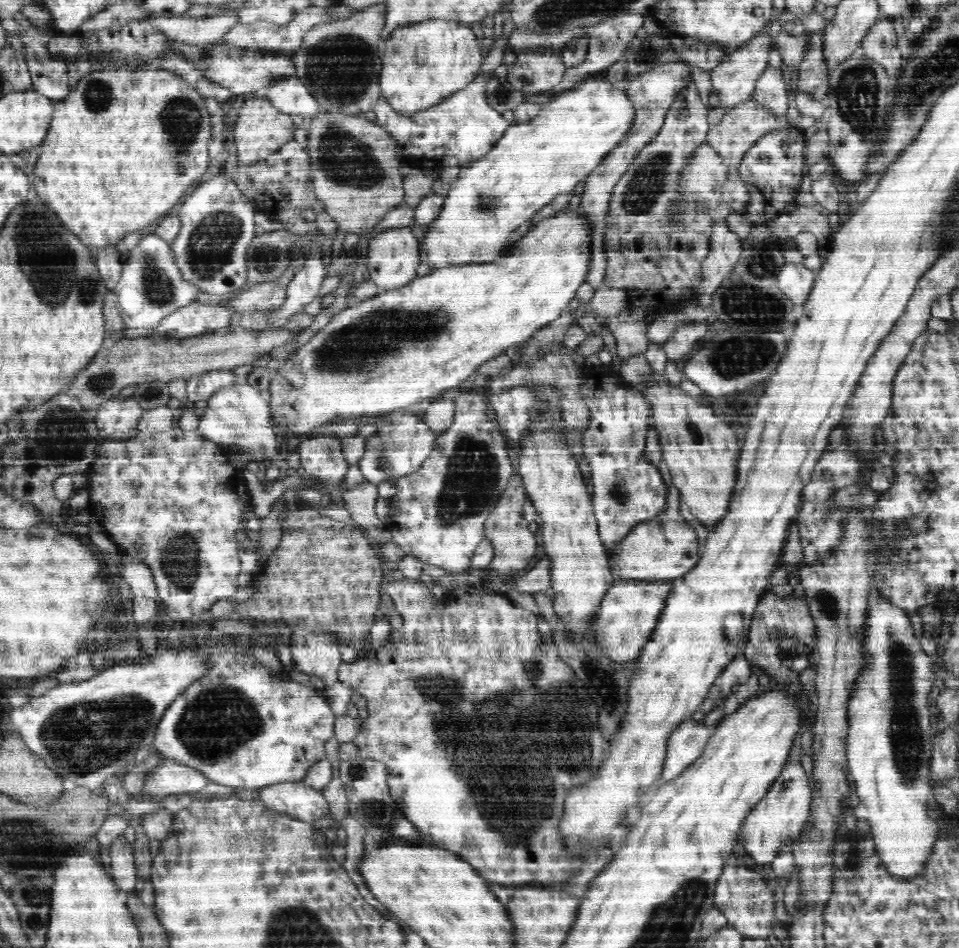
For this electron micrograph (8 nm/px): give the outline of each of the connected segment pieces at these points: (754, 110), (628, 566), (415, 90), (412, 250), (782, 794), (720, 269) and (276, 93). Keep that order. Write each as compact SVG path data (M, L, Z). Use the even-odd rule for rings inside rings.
M750 98L747 101L728 109L720 123L709 126L706 142L718 152L725 166L735 169L740 165L742 158L755 142L758 142L762 136L772 131L777 131L789 126L786 115L776 115L770 113L756 102L756 99Z
M676 494L667 498L666 512L636 525L623 541L619 542L614 557L607 553L611 573L617 579L656 582L673 582L692 570L700 560L701 548L698 546L696 533L680 514L680 499Z
M432 18L398 26L386 41L379 74L381 96L396 112L411 115L439 105L480 72L482 50L468 24Z
M410 227L389 229L376 235L369 242L365 269L369 272L372 282L380 291L395 289L408 284L415 278L416 268L420 264L419 241L411 232Z
M788 757L782 773L772 783L764 798L748 812L743 824L740 824L738 842L744 846L744 854L748 854L750 864L768 866L782 848L782 844L794 844L808 822L812 804L812 789L807 786L807 776L798 757Z
M725 220L714 223L709 240L708 256L703 260L703 280L699 286L700 296L712 295L720 288L733 266L740 260L743 245L738 235L734 235Z
M296 76L284 77L268 87L262 96L270 99L284 114L302 115L307 120L321 112L314 94Z

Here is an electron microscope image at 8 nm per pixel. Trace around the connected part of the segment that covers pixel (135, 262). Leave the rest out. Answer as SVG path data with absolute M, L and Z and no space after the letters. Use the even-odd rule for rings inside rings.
M152 233L141 238L123 259L123 269L118 284L112 292L117 297L117 311L125 322L127 328L154 328L159 322L172 314L176 309L193 303L198 294L202 293L199 287L192 282L185 282L181 278L181 270L176 264L175 255L171 249L171 243L160 238L158 234Z

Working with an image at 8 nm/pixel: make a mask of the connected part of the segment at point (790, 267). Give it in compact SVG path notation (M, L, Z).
M803 263L783 264L777 274L777 283L780 290L791 300L793 305L806 304L815 282L816 272Z

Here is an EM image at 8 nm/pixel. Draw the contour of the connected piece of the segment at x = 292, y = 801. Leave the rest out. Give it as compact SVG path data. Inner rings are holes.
M301 781L284 782L280 786L264 786L260 790L260 796L255 797L260 798L266 808L275 810L280 814L291 815L292 818L300 819L304 822L313 823L315 820L329 814L329 802L323 795L323 791L312 788Z

